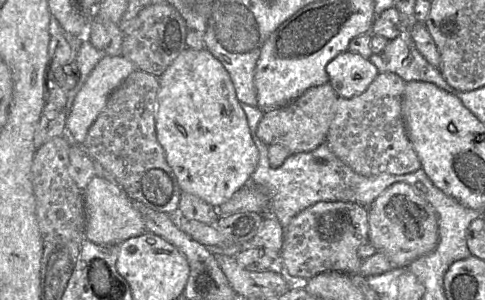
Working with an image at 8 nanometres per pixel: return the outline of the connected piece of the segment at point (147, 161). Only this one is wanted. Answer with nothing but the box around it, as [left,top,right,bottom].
[81,69,182,215]

